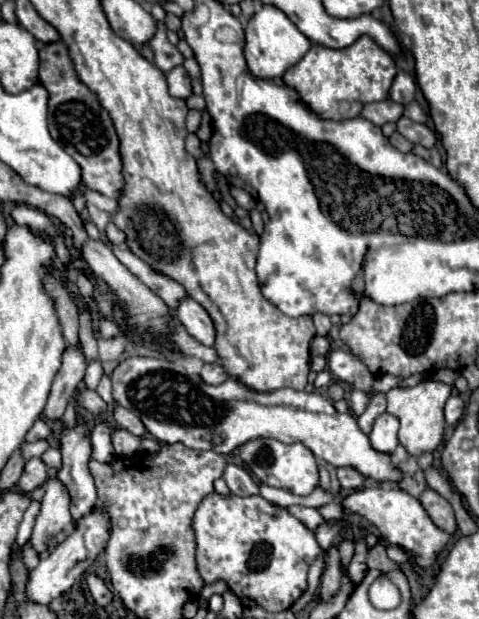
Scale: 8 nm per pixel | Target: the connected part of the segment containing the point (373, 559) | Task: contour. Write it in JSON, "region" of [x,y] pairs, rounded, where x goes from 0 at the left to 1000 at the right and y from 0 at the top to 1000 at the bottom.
{"region":[[[789,876],[789,879],[768,892],[768,918],[785,918],[785,921],[793,921],[797,927],[806,927],[806,924],[827,921],[827,918],[835,918],[835,914],[831,914],[823,905],[810,901],[802,876]]]}

